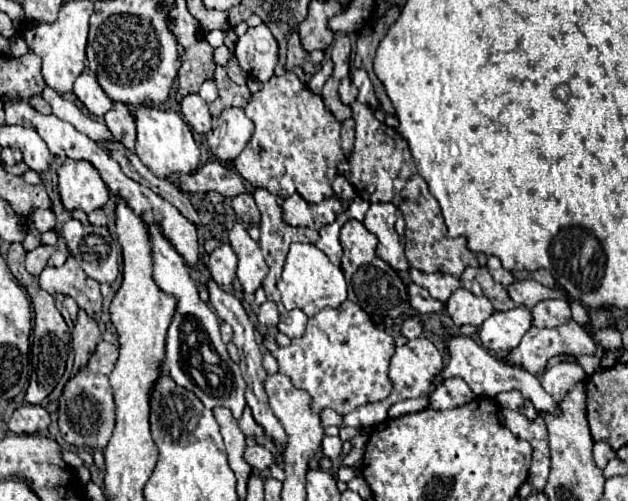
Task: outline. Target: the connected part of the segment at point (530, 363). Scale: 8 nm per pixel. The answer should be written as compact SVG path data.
M571 320L569 324L563 324L559 328L535 328L531 326L529 332L523 336L523 340L519 342L519 348L511 348L511 352L507 352L507 360L527 372L531 372L533 376L543 374L545 364L549 358L559 356L559 354L571 354L571 356L583 356L583 354L595 354L597 352L597 344L593 342L593 338L575 322Z

